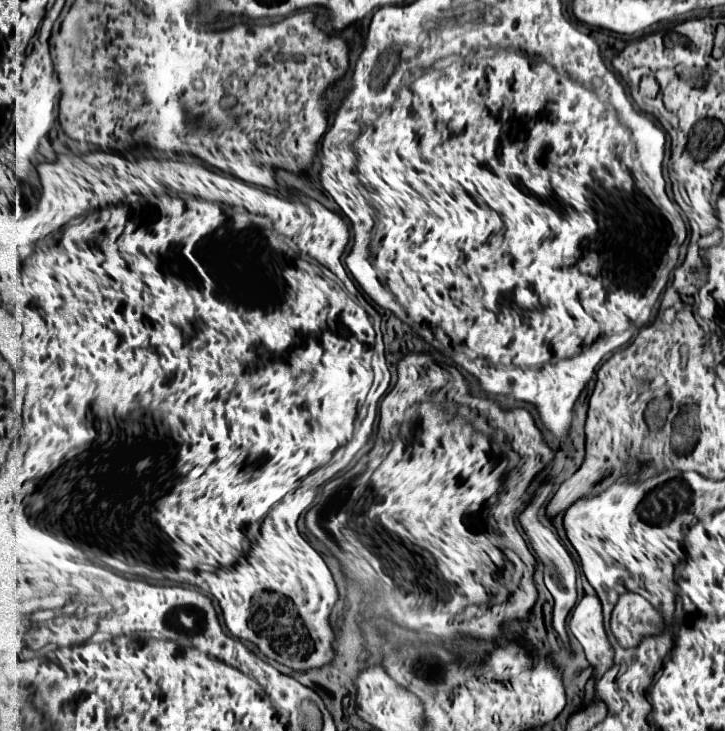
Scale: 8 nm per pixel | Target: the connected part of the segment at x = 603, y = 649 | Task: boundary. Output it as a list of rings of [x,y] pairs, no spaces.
[[[583,596],[583,600],[575,606],[569,622],[569,632],[583,646],[587,660],[595,668],[595,678],[601,678],[601,674],[613,662],[613,650],[603,630],[601,602],[597,596]]]

